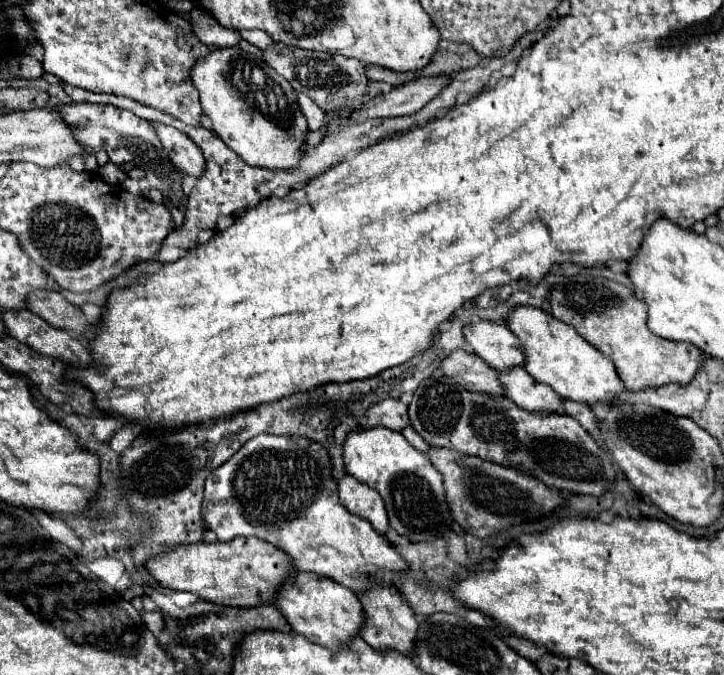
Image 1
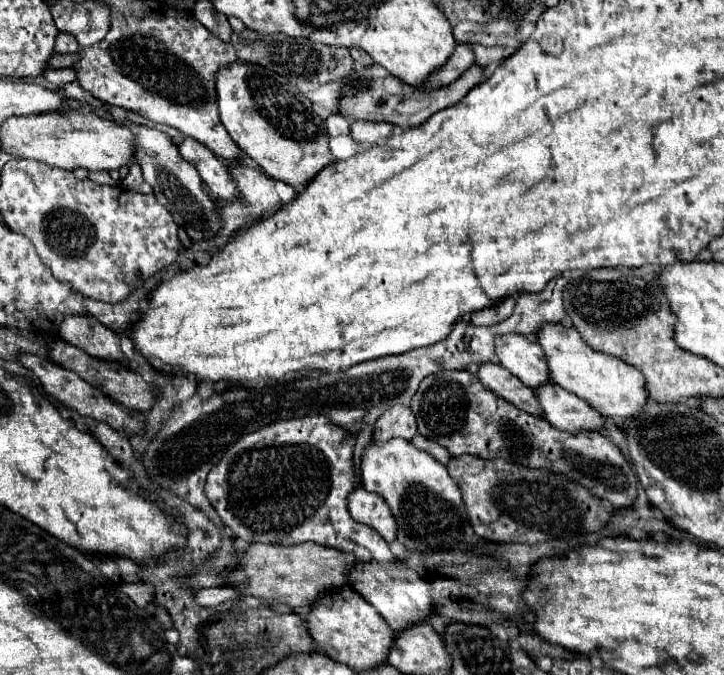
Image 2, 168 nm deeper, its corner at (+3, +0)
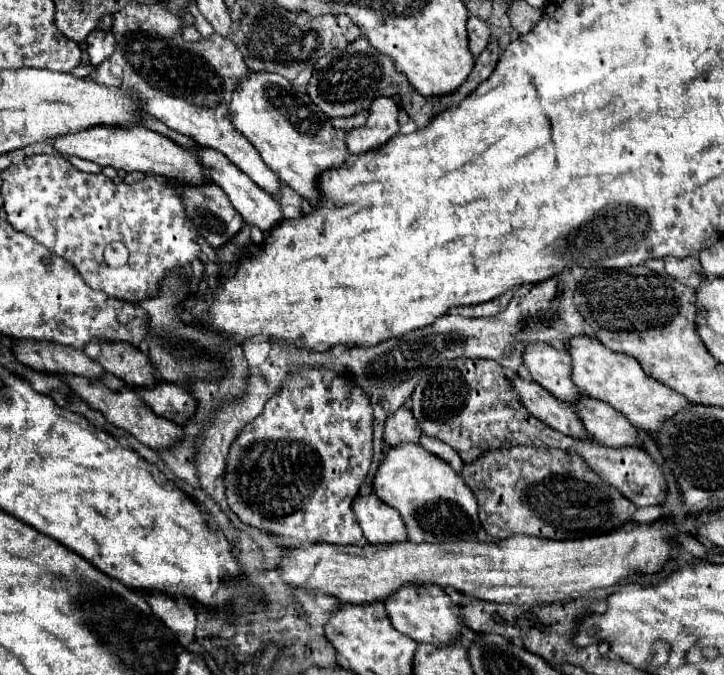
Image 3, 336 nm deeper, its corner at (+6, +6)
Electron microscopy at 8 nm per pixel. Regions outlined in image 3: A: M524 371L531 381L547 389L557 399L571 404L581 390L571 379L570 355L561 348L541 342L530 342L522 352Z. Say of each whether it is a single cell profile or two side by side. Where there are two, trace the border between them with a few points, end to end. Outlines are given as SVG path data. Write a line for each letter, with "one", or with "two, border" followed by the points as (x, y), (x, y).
A: one

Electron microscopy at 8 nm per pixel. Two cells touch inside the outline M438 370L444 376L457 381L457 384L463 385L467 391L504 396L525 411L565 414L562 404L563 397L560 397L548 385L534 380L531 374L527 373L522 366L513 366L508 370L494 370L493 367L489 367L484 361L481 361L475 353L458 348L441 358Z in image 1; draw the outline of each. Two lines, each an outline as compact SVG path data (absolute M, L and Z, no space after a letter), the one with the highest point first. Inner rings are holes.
M458 348L441 358L438 370L463 385L467 391L504 396L504 390L497 382L497 370L481 361L475 353Z
M513 366L508 370L497 370L497 382L500 383L502 390L504 390L504 397L510 399L525 411L565 414L562 404L563 397L560 397L548 385L534 380L531 374L527 373L522 366Z

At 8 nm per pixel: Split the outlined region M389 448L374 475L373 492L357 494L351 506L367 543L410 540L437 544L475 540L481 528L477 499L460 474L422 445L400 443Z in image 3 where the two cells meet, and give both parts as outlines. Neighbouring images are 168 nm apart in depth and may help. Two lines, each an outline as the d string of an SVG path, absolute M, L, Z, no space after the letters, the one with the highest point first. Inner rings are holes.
M400 443L389 448L383 454L371 487L380 500L402 516L407 540L430 544L475 540L481 528L477 499L460 474L422 445Z
M375 493L357 494L351 507L367 543L379 545L407 540L407 529L402 516Z

